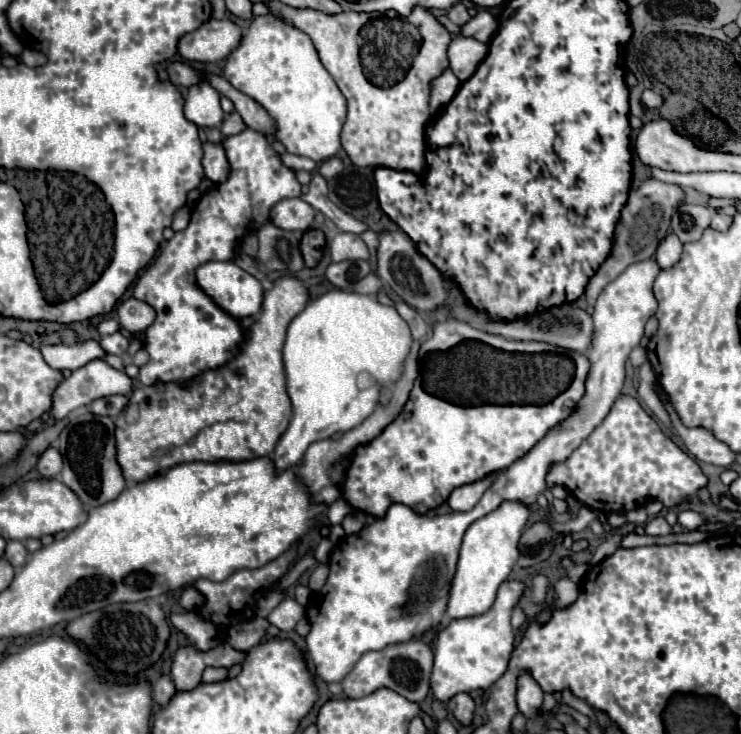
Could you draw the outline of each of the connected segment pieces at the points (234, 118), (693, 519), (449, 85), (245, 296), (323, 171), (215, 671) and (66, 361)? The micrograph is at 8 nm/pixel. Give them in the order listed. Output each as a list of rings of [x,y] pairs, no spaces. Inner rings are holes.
[[[233,112],[231,114],[226,115],[222,127],[221,132],[223,136],[231,136],[240,133],[246,127],[243,127],[244,123],[239,114]]]
[[[684,510],[678,514],[678,522],[686,528],[686,530],[696,530],[700,524],[704,524],[704,518],[692,510]]]
[[[446,70],[440,78],[436,78],[436,80],[432,82],[430,108],[432,108],[434,114],[436,114],[438,110],[442,110],[442,106],[446,106],[446,104],[454,98],[458,86],[460,86],[460,80],[452,74],[452,70]]]
[[[206,262],[196,268],[196,286],[214,300],[216,306],[220,306],[224,312],[228,312],[234,318],[246,318],[258,314],[262,308],[262,284],[248,272],[244,272],[234,262]]]
[[[328,158],[328,160],[324,160],[320,166],[318,166],[318,174],[320,176],[324,176],[326,180],[330,180],[330,178],[334,178],[334,176],[338,176],[342,172],[342,160],[340,158]]]
[[[206,668],[204,676],[202,676],[202,682],[220,682],[226,676],[228,676],[226,668]]]
[[[90,339],[86,342],[76,342],[72,346],[66,344],[56,344],[56,346],[40,346],[40,352],[44,360],[52,368],[58,370],[78,370],[94,358],[102,358],[104,350],[96,340]]]

